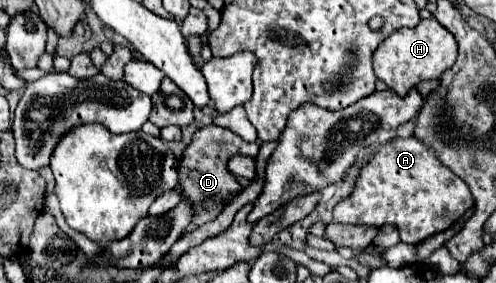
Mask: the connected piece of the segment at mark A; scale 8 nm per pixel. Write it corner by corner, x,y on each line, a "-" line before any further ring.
394,137
360,169
352,193
336,203
334,221
376,227
392,223
400,231
400,241
416,245
426,237
452,227
472,205
474,197
468,185
442,165
418,137

